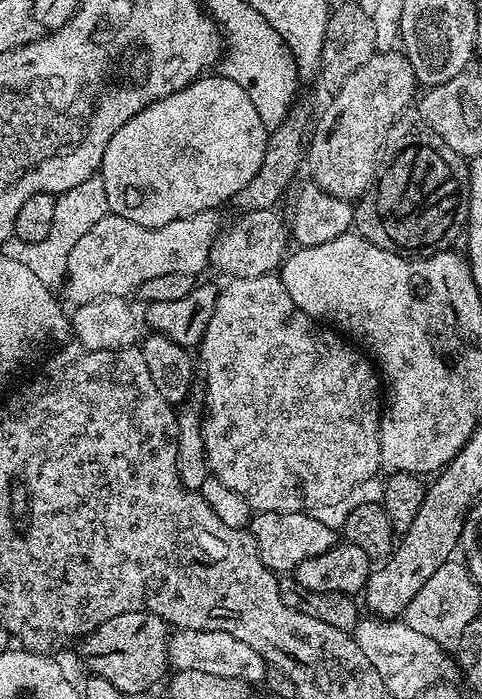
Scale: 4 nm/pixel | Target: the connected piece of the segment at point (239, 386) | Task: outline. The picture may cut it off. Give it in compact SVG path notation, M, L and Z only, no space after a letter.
M269 274L258 278L235 278L227 281L225 288L219 289L214 318L210 318L210 326L206 326L206 334L198 345L199 363L204 363L204 409L203 438L206 446L209 473L222 486L230 486L248 503L253 513L258 512L308 512L320 510L316 508L332 508L344 504L346 494L358 486L358 482L366 482L381 471L380 463L380 413L382 411L382 380L371 359L355 343L349 342L343 335L337 334L331 327L321 326L311 316L307 316L298 306L294 306L294 298L286 294L286 286L279 275Z

